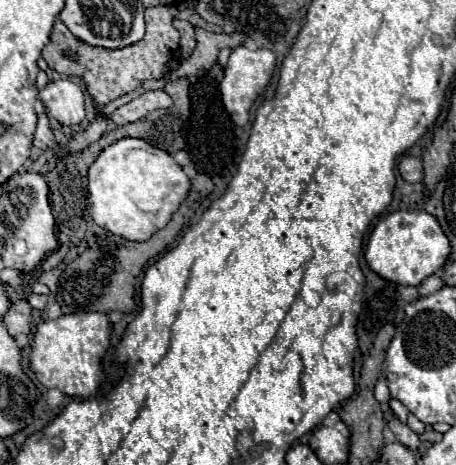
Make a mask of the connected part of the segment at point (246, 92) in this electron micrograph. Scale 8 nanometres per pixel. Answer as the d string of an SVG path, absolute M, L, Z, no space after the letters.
M236 46L232 50L232 54L228 58L228 66L224 70L224 80L220 84L220 92L222 92L224 108L236 126L248 124L250 108L258 100L258 96L264 94L264 90L266 90L266 86L274 74L274 66L276 66L276 54L268 48L250 50L246 46Z

